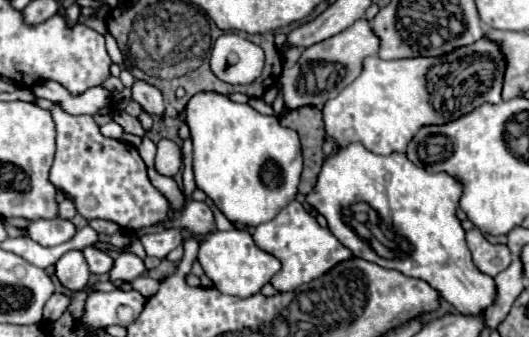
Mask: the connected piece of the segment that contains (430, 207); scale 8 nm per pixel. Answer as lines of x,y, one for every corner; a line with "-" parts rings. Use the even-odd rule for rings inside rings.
353,142
323,162
307,202
325,216
333,236
347,246
353,256
427,282
461,314
481,314
495,300
495,284
491,276
475,268
469,256
465,230
457,218
461,196
463,186
447,172
429,174
401,152
379,156
369,152
361,142
-
357,202
369,204
387,226
409,242
409,254
405,258
381,258
369,242
347,224
345,214

